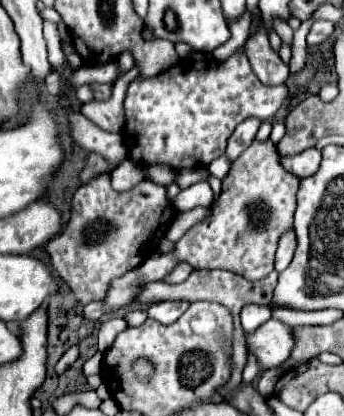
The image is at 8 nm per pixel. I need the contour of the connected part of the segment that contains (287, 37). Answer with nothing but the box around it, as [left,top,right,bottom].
[272,19,294,43]

